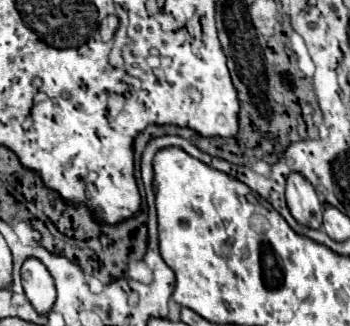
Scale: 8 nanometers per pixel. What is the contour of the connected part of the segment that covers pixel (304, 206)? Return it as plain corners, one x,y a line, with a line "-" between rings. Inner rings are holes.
298,171
290,173
286,179
286,203
294,219
312,229
322,225
322,203
316,195
314,185

